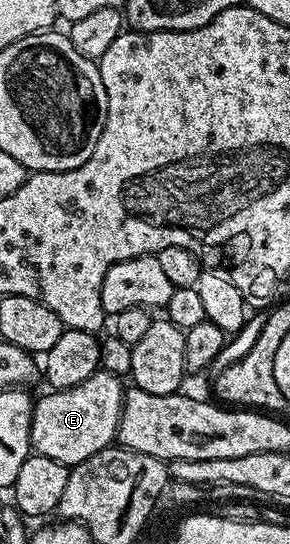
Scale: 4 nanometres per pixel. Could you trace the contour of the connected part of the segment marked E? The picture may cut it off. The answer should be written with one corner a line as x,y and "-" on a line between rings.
99,370
92,374
92,378
80,382
80,386
47,393
47,396
34,400
30,447
37,455
73,466
115,443
124,399
124,384
119,377

